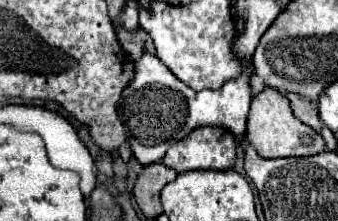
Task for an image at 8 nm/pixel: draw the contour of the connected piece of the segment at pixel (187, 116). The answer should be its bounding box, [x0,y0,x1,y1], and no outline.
[121,51,251,163]

